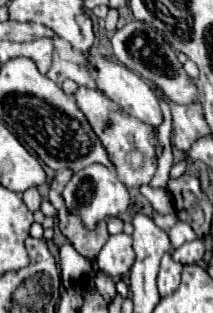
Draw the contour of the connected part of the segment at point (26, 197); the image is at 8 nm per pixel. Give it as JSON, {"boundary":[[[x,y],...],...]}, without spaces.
{"boundary":[[[32,187],[32,189],[26,189],[26,191],[22,193],[22,201],[26,203],[26,207],[28,207],[30,211],[38,211],[38,209],[40,209],[40,201],[42,201],[42,197],[40,197],[38,189]]]}

